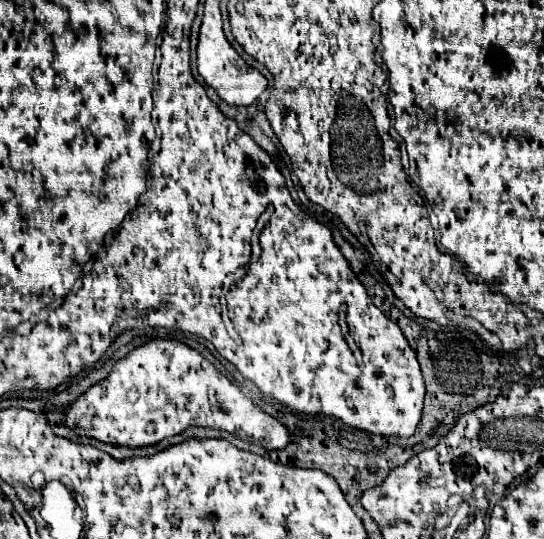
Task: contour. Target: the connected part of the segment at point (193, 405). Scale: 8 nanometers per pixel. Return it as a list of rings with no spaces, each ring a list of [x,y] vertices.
[[[154,339],[120,359],[104,381],[66,409],[64,421],[80,427],[86,437],[128,447],[154,445],[190,425],[224,429],[246,441],[268,441],[268,449],[288,443],[288,431],[280,421],[254,405],[198,351],[174,339]]]

